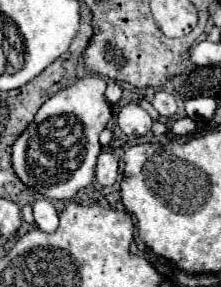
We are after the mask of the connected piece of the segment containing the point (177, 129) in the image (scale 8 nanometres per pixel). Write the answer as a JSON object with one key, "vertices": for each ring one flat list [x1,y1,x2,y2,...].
{"vertices":[[173,118,171,120,171,132,173,134,191,134,195,132,195,122,191,118]]}

